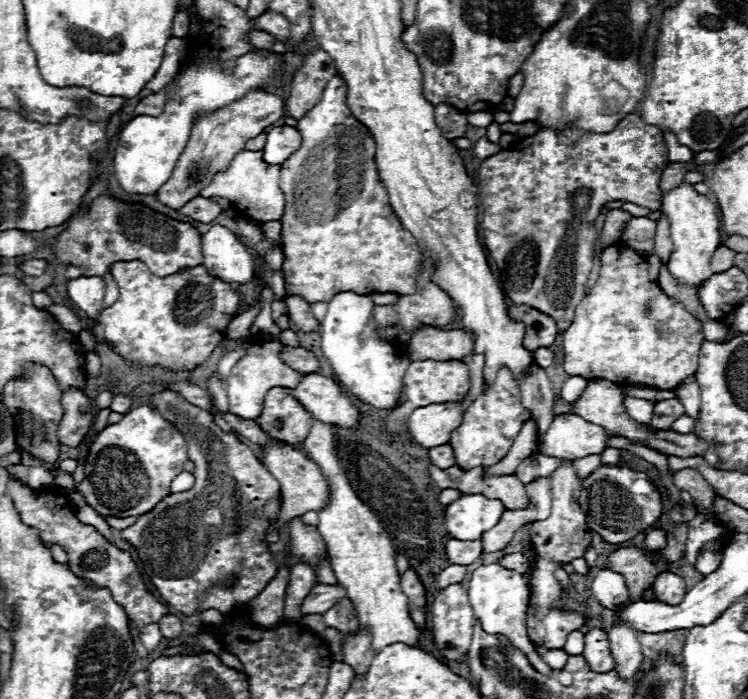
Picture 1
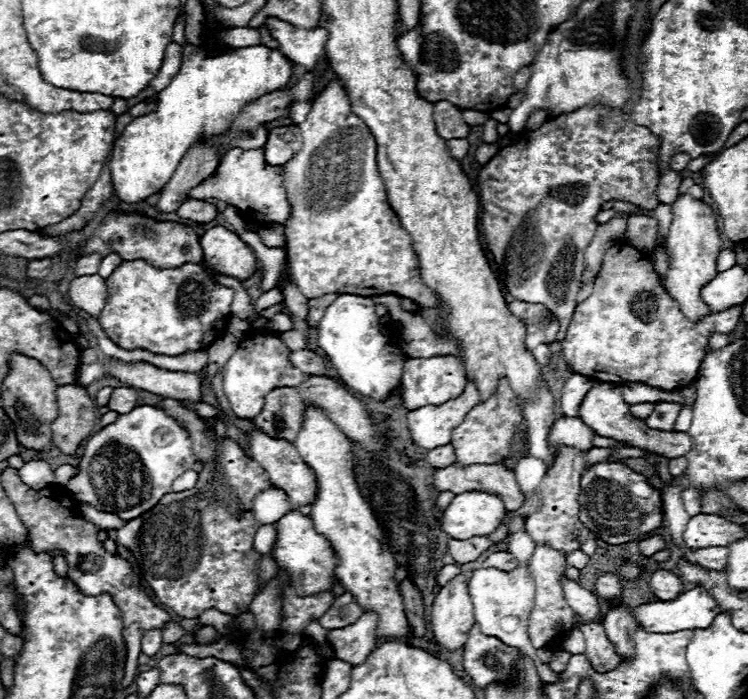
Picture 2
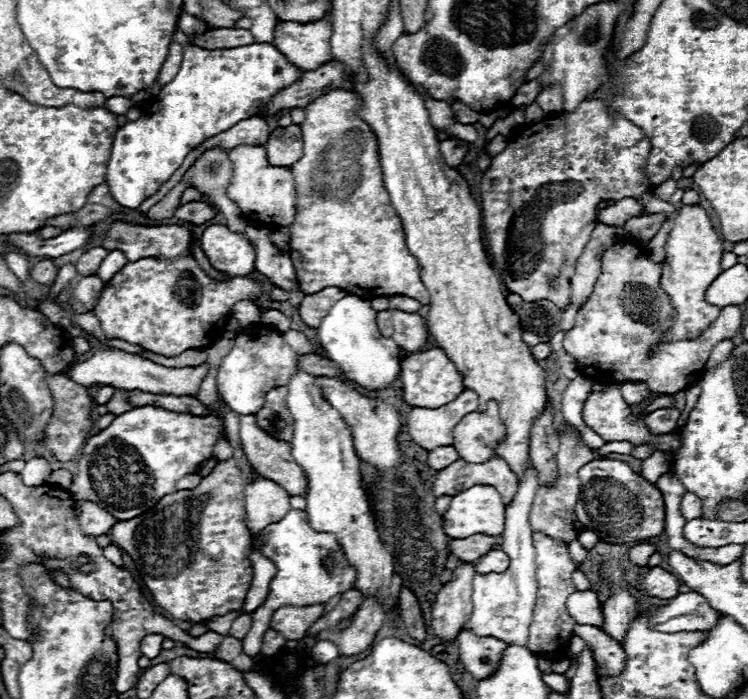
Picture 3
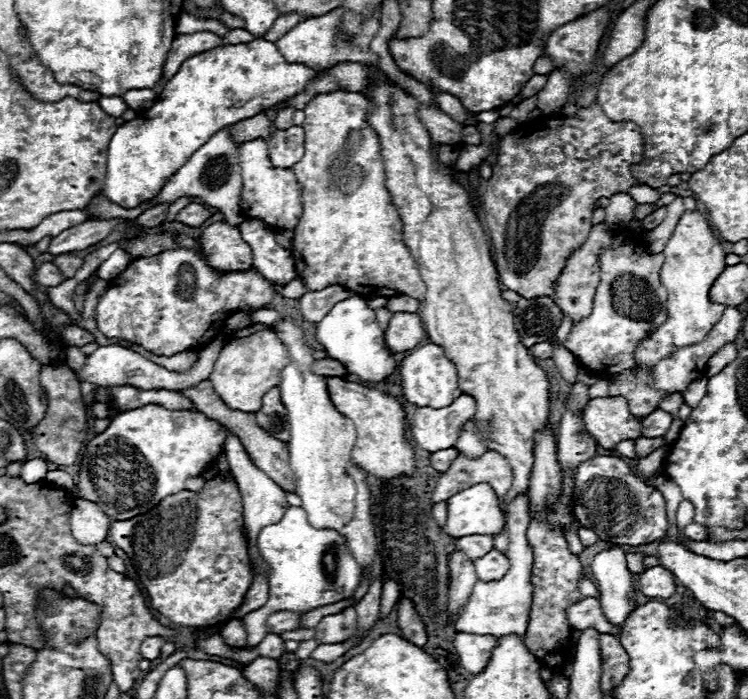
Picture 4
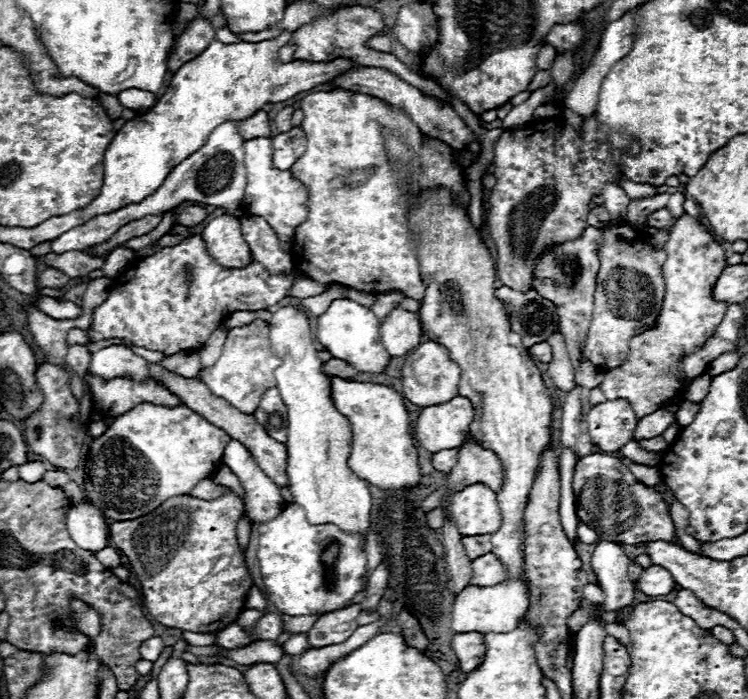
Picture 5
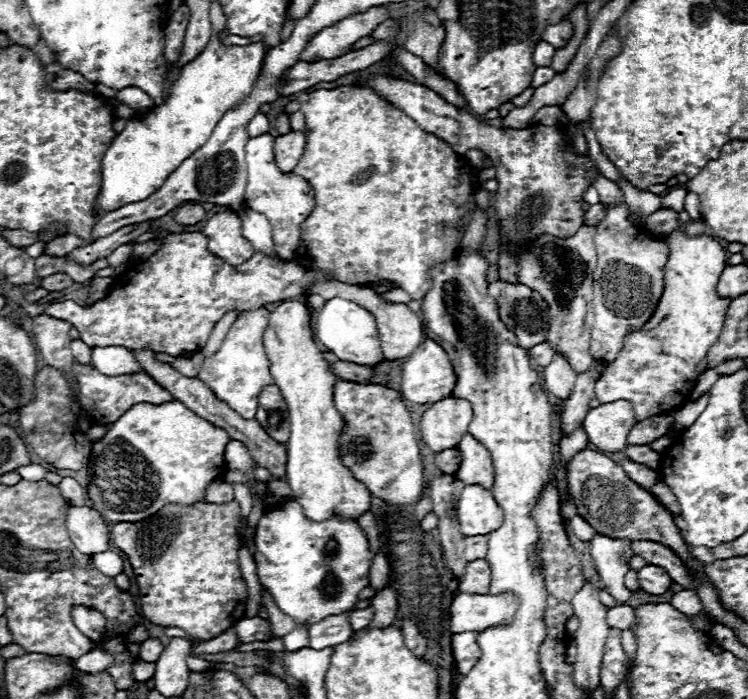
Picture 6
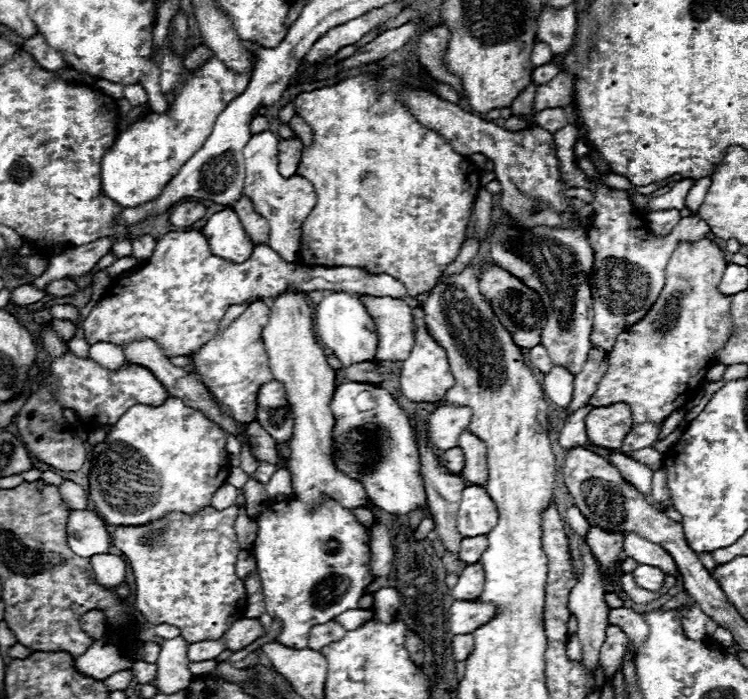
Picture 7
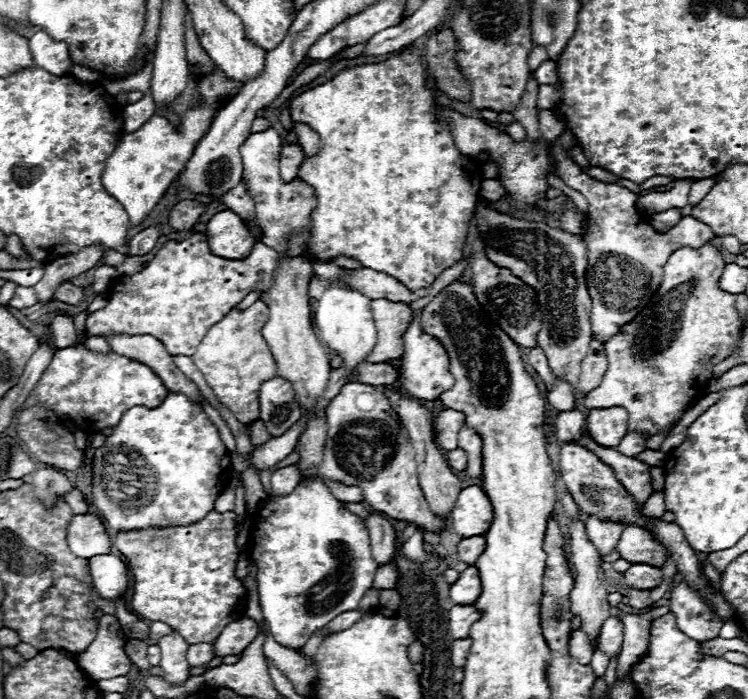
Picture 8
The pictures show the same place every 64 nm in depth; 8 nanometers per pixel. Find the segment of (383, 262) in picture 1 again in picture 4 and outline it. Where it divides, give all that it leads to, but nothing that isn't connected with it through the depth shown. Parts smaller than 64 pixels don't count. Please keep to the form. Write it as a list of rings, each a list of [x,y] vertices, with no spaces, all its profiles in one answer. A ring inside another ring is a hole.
[[[330,92],[312,98],[306,108],[306,120],[302,124],[306,138],[306,154],[292,166],[300,184],[302,216],[292,230],[292,258],[298,276],[304,286],[314,292],[326,286],[338,284],[360,296],[398,296],[406,294],[416,300],[424,300],[426,286],[418,274],[418,264],[412,258],[402,236],[402,220],[392,204],[392,196],[384,186],[384,164],[380,158],[380,140],[368,126],[366,114],[372,110],[372,102],[360,92]]]

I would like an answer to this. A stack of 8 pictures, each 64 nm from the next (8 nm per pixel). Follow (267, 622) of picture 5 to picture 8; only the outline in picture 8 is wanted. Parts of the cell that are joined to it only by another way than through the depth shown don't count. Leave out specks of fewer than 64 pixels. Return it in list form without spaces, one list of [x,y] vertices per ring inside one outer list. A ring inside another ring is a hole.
[[[240,618],[236,622],[230,622],[220,638],[216,638],[216,656],[232,656],[240,654],[256,636],[260,628],[252,618]]]

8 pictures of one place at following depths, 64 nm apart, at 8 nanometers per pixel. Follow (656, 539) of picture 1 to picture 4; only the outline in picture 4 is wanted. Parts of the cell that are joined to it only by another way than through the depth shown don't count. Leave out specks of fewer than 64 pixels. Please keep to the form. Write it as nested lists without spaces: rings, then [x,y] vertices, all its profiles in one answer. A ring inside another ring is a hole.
[[[634,552],[634,554],[626,554],[626,562],[628,562],[628,570],[630,570],[632,574],[642,574],[642,572],[644,572],[644,564],[642,564],[644,556],[646,556],[646,554],[642,554],[642,552]]]

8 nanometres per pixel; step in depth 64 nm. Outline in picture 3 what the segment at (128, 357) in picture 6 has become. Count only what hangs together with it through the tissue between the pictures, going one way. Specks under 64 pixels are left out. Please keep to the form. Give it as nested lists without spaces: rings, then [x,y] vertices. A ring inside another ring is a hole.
[[[120,350],[96,352],[90,360],[74,364],[70,370],[70,378],[82,386],[92,386],[100,382],[100,384],[110,384],[114,388],[148,390],[152,394],[176,394],[176,396],[196,396],[198,382],[202,382],[204,376],[206,376],[206,364],[202,364],[200,368],[164,368],[160,364],[154,364],[150,360]]]

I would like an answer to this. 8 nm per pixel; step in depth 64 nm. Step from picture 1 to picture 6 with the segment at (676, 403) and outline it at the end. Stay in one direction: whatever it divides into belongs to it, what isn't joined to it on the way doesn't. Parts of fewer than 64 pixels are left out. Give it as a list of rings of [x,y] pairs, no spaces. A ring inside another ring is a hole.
[[[668,412],[644,418],[644,420],[636,422],[636,426],[630,430],[628,444],[636,444],[636,446],[650,444],[650,442],[658,440],[660,436],[664,436],[668,432],[668,428],[672,426],[672,422],[674,422],[674,418]]]

